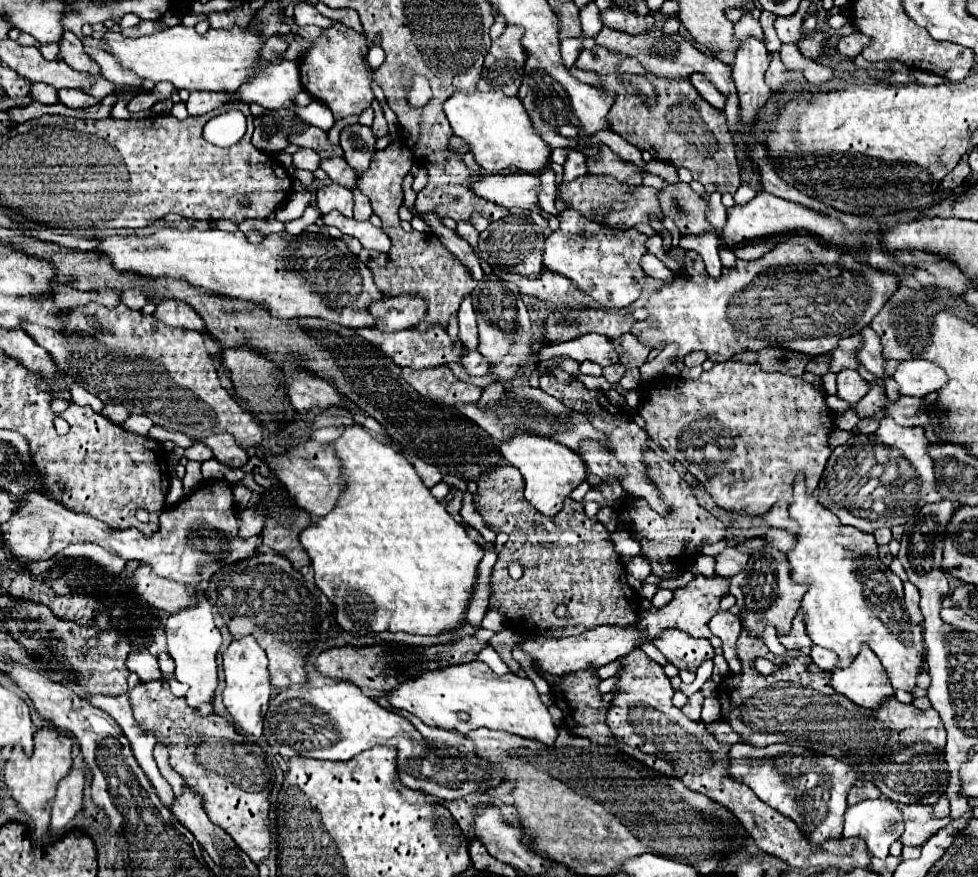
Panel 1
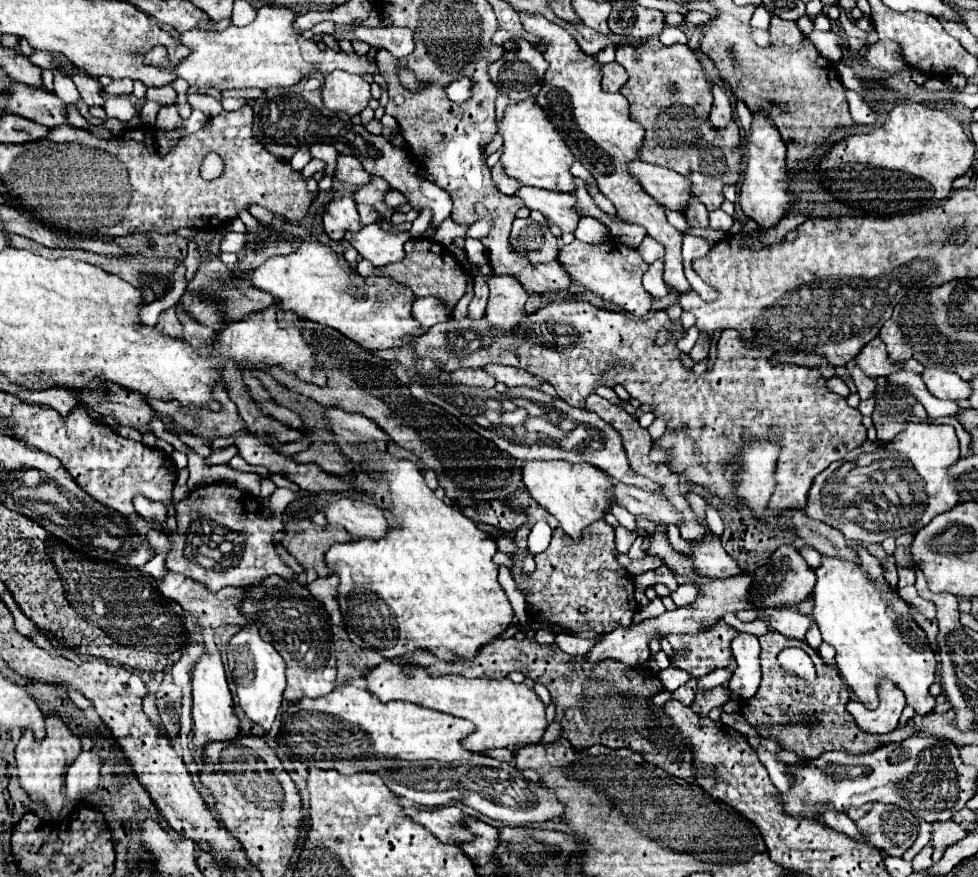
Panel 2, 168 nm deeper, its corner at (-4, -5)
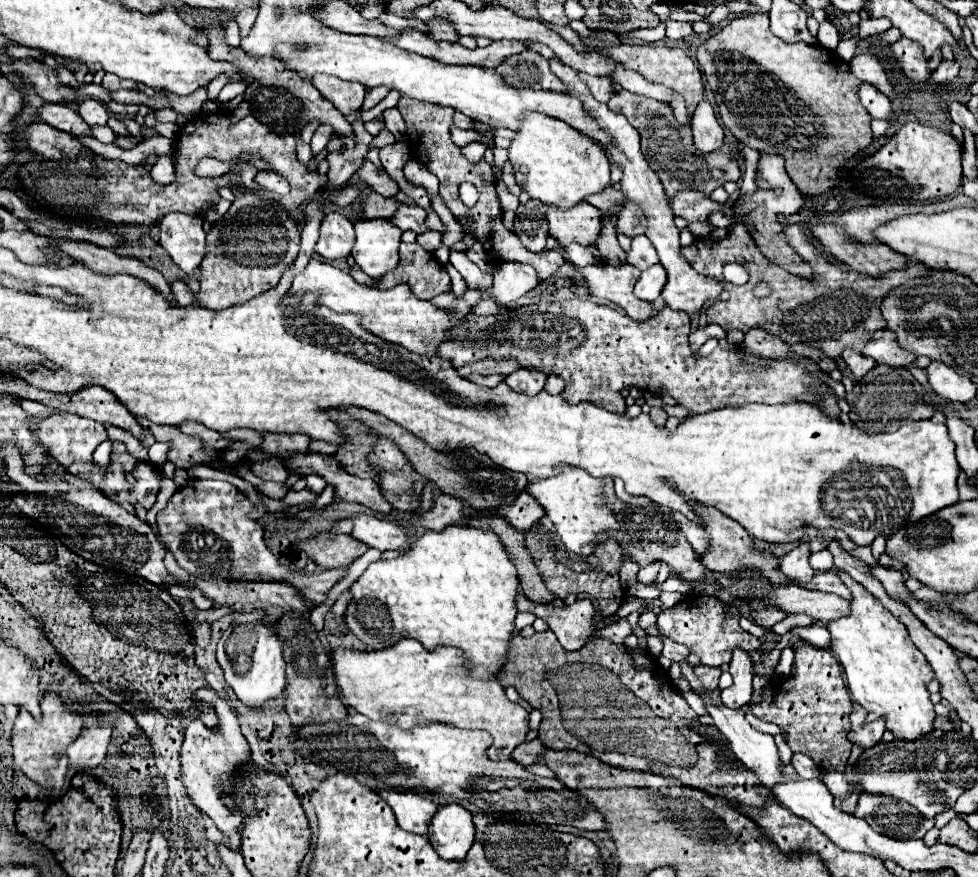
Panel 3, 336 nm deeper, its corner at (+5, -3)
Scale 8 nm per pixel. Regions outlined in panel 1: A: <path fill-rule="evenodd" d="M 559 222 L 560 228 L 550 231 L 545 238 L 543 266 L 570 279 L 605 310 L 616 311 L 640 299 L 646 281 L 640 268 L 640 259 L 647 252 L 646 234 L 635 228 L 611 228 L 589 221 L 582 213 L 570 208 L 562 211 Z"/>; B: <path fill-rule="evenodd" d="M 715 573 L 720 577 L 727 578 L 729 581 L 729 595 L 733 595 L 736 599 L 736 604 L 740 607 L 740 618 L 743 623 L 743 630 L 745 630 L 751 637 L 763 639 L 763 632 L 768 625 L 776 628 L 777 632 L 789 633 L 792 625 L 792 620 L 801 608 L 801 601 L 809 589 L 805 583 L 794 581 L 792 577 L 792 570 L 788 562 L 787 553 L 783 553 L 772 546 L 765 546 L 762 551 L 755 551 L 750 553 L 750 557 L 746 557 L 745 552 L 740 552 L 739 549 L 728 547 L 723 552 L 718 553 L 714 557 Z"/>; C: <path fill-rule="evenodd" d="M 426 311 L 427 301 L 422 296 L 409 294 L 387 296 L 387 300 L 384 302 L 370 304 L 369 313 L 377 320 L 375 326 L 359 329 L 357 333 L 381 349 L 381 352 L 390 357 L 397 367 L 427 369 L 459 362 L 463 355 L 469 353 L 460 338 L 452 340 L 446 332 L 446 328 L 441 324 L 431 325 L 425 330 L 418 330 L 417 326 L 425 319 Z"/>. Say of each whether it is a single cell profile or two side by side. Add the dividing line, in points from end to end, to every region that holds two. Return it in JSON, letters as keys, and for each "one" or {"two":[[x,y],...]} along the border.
{"A":"one","B":{"two":[[750,557],[744,569],[727,578]]},"C":{"two":[[374,327],[388,331],[416,327]]}}

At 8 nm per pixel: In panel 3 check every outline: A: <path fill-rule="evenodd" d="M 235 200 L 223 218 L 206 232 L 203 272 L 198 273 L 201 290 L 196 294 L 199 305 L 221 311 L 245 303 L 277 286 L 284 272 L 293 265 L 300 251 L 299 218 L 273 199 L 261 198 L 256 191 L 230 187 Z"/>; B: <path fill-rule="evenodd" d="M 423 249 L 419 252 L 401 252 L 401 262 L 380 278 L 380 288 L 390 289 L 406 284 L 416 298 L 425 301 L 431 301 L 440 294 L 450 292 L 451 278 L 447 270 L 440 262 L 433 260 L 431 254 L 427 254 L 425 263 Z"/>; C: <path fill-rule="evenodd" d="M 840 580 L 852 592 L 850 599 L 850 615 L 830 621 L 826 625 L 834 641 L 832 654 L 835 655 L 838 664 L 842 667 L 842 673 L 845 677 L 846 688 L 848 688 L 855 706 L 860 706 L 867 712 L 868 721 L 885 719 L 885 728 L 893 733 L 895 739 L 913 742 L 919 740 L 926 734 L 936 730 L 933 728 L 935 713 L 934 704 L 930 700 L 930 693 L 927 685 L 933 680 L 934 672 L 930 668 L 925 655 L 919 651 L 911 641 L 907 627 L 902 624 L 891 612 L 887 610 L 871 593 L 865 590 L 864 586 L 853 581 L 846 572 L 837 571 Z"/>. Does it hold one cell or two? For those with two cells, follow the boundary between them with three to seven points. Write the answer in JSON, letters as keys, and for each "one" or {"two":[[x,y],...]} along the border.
{"A":"one","B":"one","C":"one"}

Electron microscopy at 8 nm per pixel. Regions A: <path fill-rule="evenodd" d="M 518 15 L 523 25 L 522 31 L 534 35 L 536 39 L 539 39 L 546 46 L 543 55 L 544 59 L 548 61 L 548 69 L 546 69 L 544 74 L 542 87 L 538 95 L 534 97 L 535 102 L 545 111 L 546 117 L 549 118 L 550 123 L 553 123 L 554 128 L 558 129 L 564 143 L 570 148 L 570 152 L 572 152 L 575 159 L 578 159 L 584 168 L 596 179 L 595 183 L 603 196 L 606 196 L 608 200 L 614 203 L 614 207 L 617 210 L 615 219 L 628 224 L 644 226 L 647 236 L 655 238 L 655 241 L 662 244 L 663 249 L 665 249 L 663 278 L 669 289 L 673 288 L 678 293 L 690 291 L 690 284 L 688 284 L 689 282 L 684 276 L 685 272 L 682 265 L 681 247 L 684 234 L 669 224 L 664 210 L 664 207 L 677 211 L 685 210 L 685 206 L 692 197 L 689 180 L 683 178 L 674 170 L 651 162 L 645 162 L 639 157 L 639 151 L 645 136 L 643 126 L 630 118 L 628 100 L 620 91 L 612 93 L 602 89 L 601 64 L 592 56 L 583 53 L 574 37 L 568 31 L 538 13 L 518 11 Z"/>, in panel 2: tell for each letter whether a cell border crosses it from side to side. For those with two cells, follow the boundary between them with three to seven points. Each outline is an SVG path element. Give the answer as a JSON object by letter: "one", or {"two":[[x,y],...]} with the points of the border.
{"A":{"two":[[638,157],[631,159],[626,164],[627,170],[637,183],[663,207]]}}

